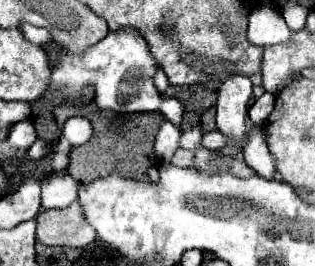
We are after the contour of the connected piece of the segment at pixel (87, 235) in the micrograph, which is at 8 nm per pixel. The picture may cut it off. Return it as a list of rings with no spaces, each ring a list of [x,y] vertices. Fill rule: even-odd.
[[[78,202],[70,204],[64,210],[44,210],[36,220],[36,238],[42,244],[84,248],[96,240],[96,230],[84,222],[84,214]]]

